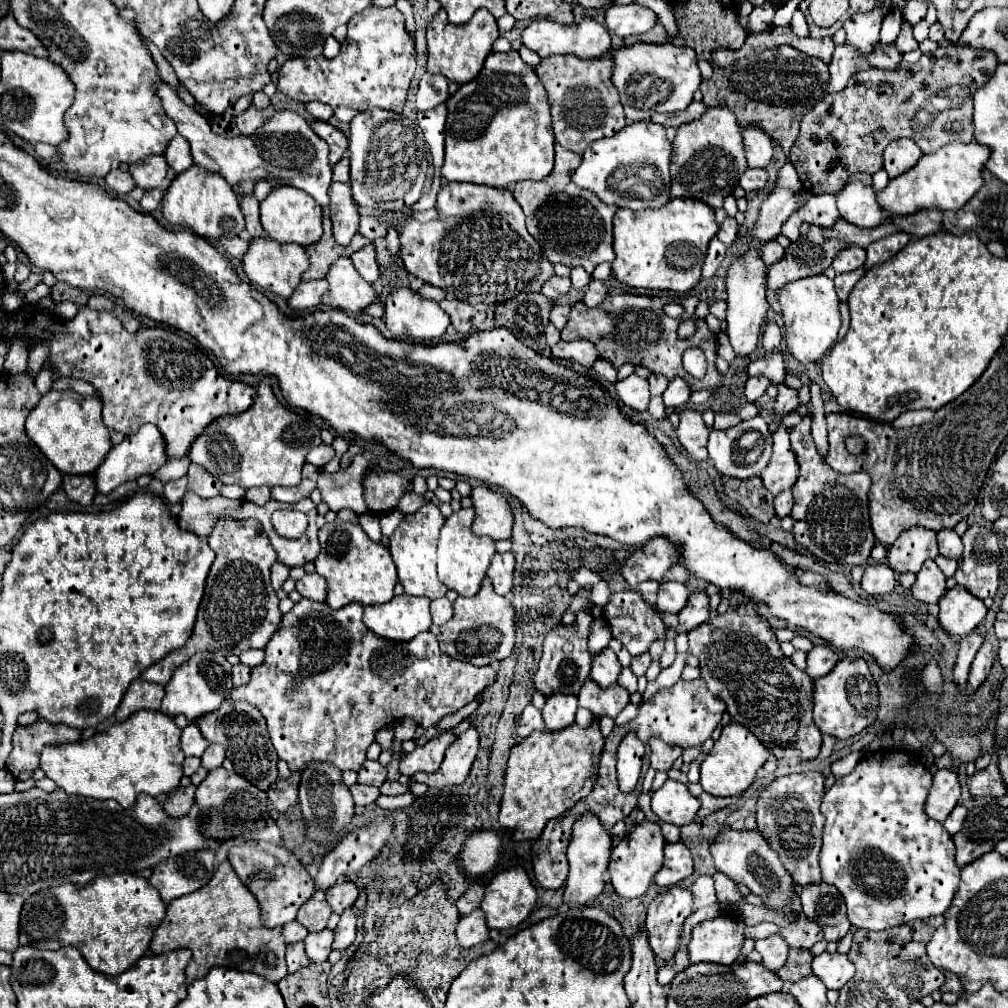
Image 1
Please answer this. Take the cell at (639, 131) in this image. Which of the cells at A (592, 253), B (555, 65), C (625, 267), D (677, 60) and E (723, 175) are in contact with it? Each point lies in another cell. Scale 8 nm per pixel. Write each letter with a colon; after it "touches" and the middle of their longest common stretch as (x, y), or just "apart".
A: touches (587, 189)
B: touches (604, 137)
C: touches (643, 209)
D: touches (638, 121)
E: touches (669, 170)

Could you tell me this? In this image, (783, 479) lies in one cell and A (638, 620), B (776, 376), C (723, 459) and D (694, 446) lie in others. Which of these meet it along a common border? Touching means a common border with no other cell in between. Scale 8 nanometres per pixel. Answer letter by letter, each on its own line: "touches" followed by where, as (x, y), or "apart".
A: apart
B: apart
C: touches (770, 454)
D: apart

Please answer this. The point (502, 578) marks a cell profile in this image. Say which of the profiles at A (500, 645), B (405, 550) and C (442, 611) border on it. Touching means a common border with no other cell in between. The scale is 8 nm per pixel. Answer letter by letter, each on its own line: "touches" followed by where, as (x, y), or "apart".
A: touches (494, 588)
B: apart
C: apart

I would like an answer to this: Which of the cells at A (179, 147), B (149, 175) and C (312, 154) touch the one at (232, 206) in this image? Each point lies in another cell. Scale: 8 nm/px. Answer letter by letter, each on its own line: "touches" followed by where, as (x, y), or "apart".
A: touches (185, 170)
B: touches (170, 183)
C: touches (213, 172)

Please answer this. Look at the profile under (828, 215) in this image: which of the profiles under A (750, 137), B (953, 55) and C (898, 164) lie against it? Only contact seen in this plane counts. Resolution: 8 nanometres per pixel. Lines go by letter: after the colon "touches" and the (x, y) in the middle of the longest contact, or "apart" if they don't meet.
A: apart
B: touches (823, 192)
C: apart

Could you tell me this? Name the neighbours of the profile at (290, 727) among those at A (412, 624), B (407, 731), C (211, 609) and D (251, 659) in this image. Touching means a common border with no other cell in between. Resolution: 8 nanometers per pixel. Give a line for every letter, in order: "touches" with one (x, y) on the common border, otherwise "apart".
A: touches (383, 635)
B: touches (407, 717)
C: touches (275, 631)
D: touches (262, 660)

